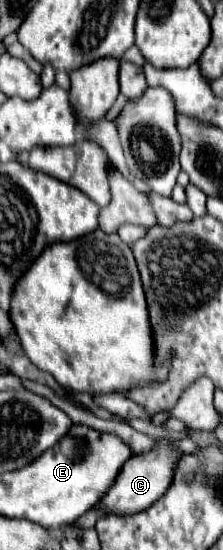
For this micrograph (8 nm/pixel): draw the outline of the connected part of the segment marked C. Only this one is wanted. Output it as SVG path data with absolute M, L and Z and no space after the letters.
M156 446L150 452L144 454L134 454L124 462L120 468L118 476L114 478L114 484L110 490L102 496L102 500L96 504L96 508L104 514L134 514L136 510L146 510L146 506L152 506L170 486L172 476L174 476L174 466L178 460L180 452L168 448L168 446Z

